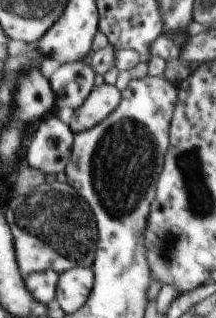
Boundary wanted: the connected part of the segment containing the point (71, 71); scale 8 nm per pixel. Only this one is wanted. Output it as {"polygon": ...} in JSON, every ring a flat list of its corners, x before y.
{"polygon":[[83,61,60,65,48,78,55,96,55,109,81,108,95,88,96,75,93,68]]}

